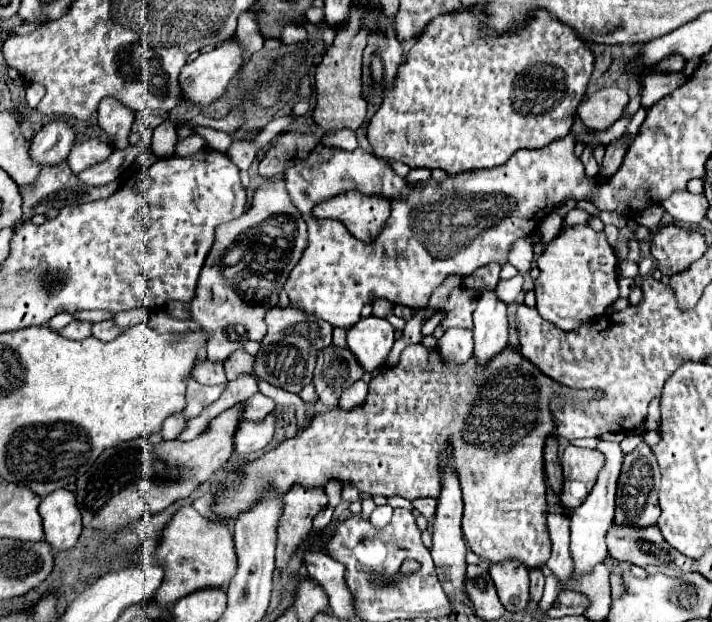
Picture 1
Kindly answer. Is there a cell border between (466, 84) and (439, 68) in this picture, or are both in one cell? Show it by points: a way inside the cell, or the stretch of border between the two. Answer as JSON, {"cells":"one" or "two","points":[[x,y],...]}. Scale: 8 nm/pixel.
{"cells":"one","points":[[467,83]]}

